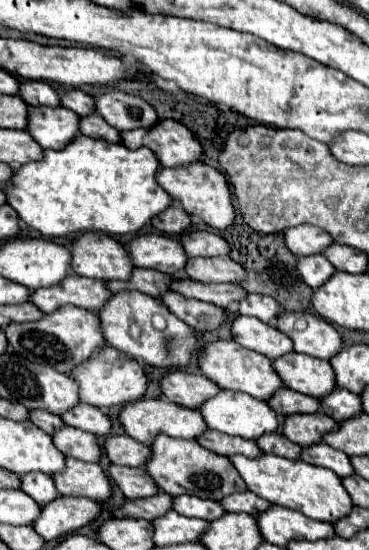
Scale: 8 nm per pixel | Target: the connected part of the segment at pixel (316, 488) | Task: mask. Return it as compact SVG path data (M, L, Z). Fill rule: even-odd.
M263 453L257 459L249 459L245 455L233 455L229 459L245 481L247 489L273 505L301 511L307 517L325 523L341 519L341 515L347 515L347 511L351 511L353 507L351 497L347 497L347 491L343 491L341 477L337 477L333 471L327 471L325 467L309 465L303 461L291 461L271 453Z

